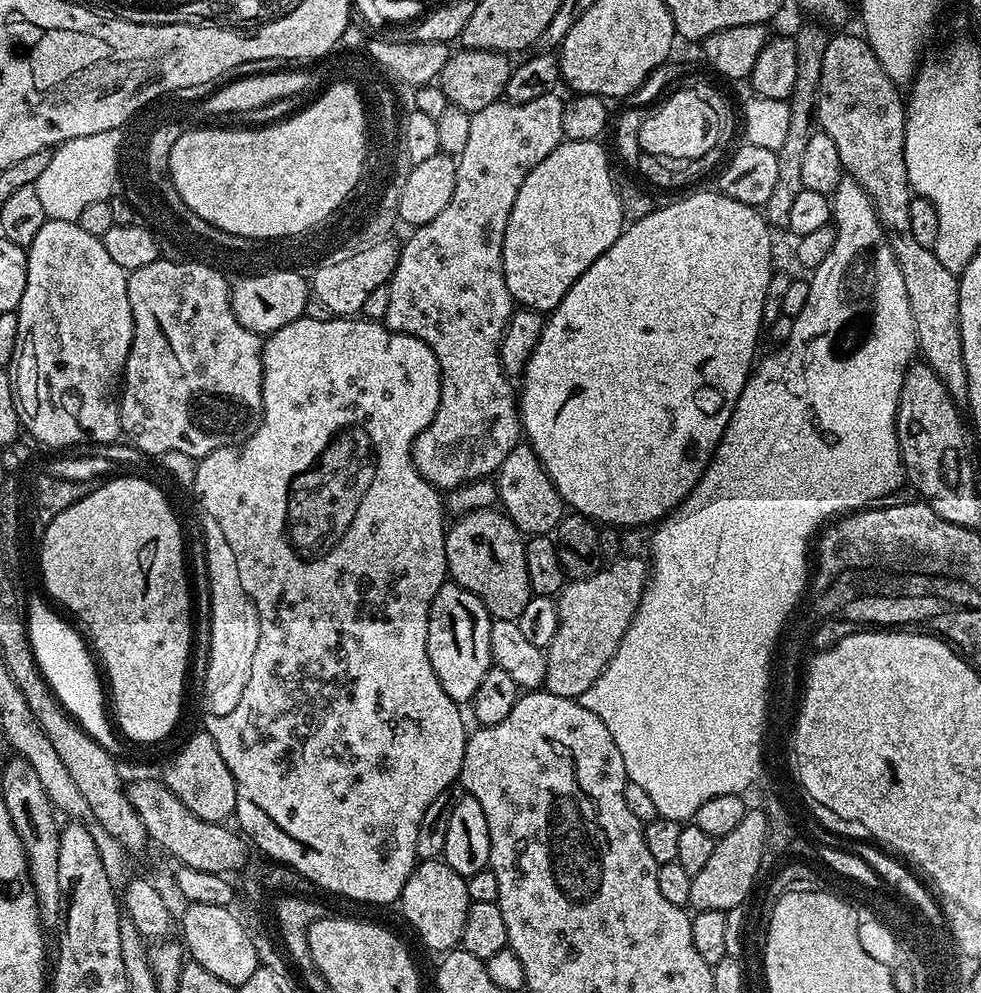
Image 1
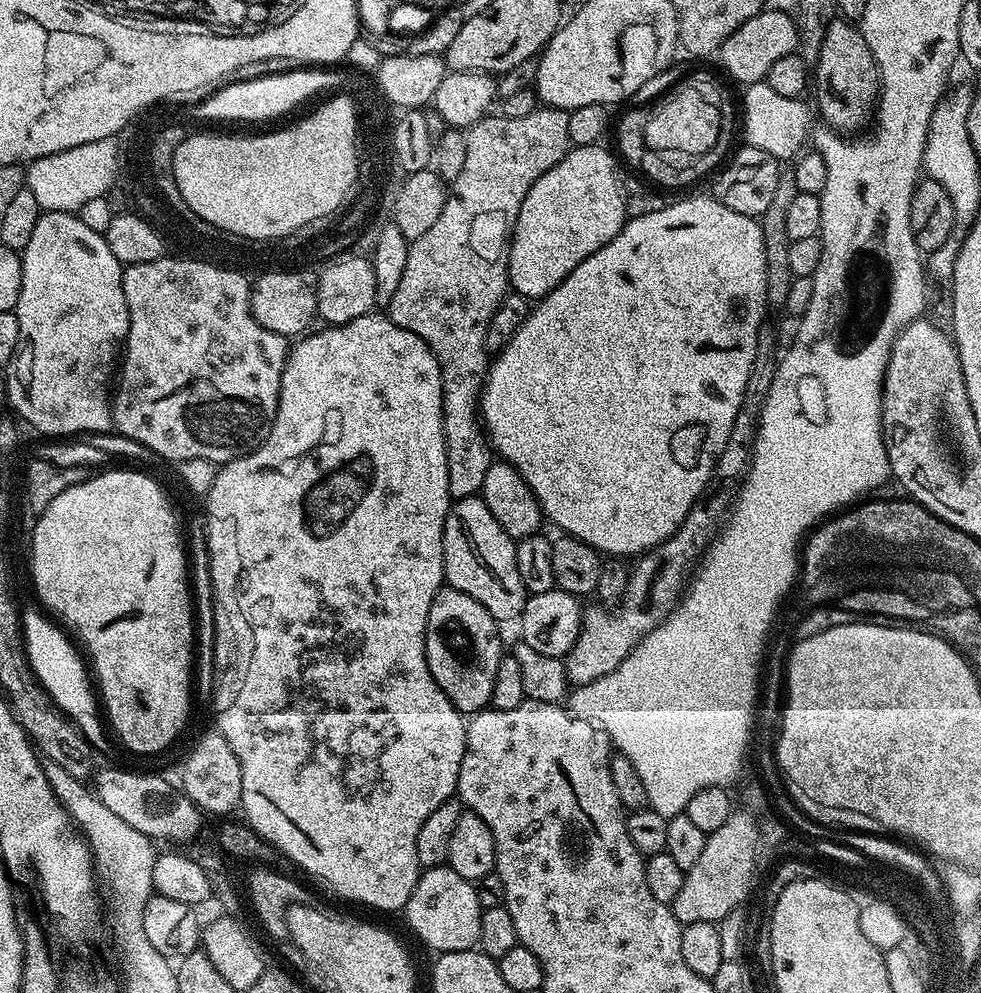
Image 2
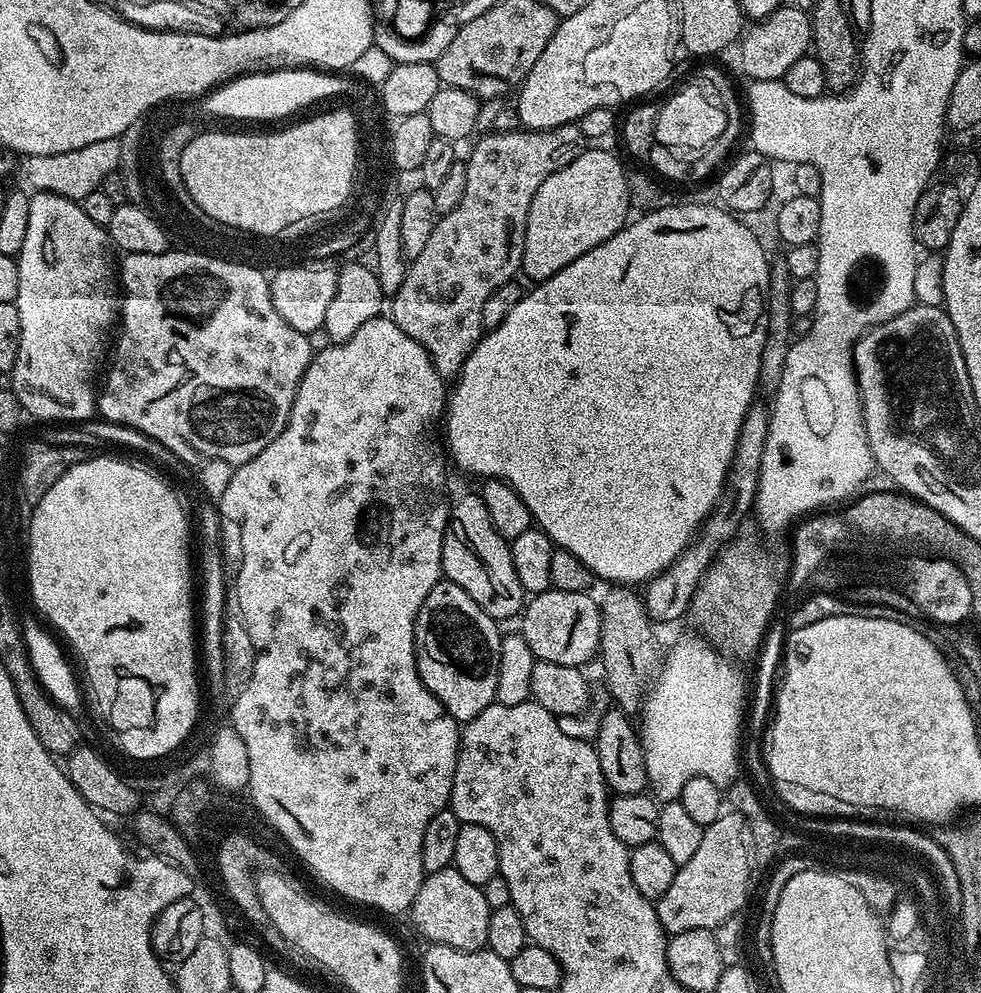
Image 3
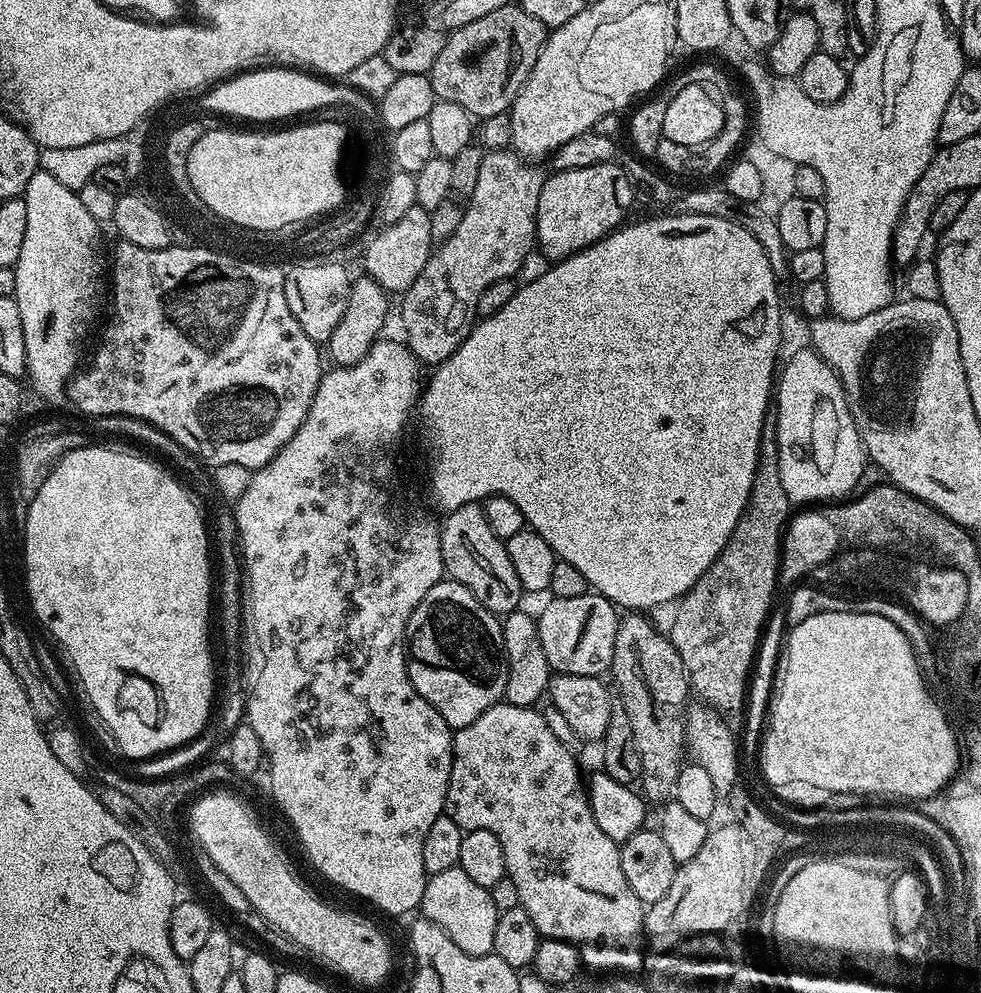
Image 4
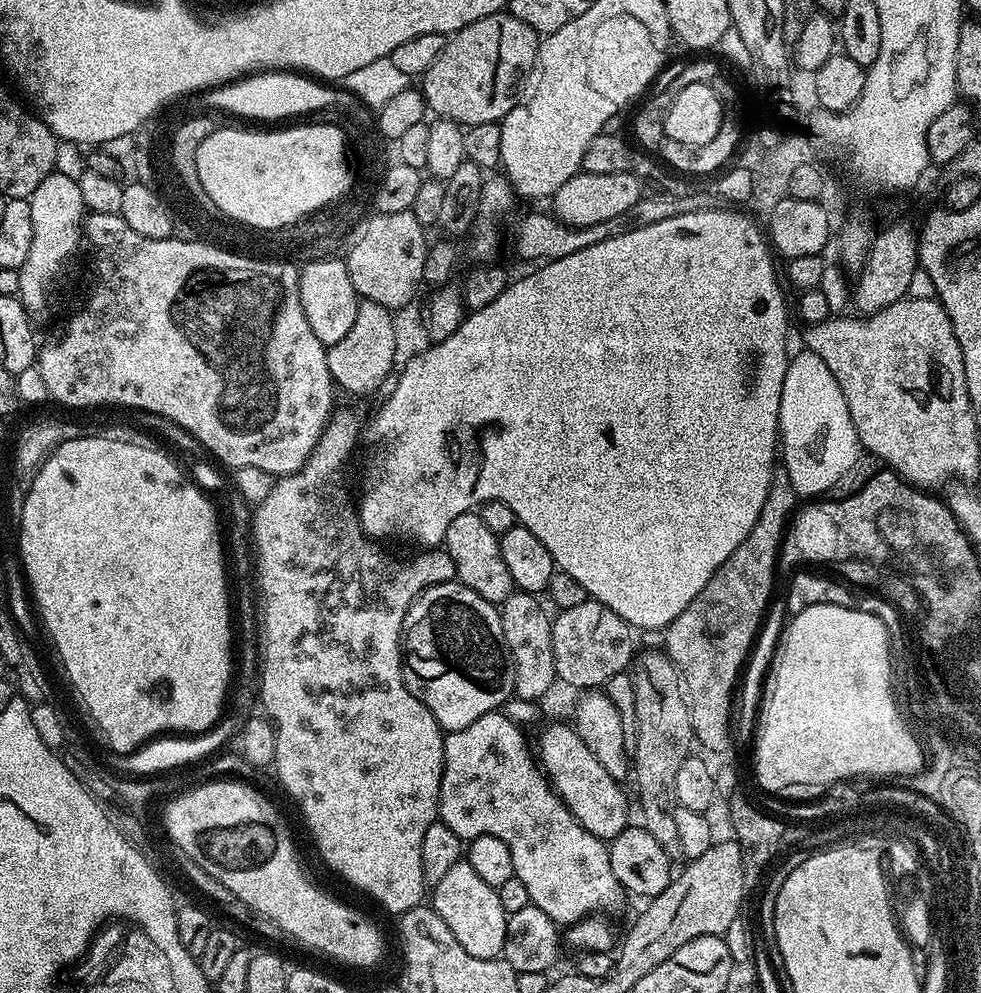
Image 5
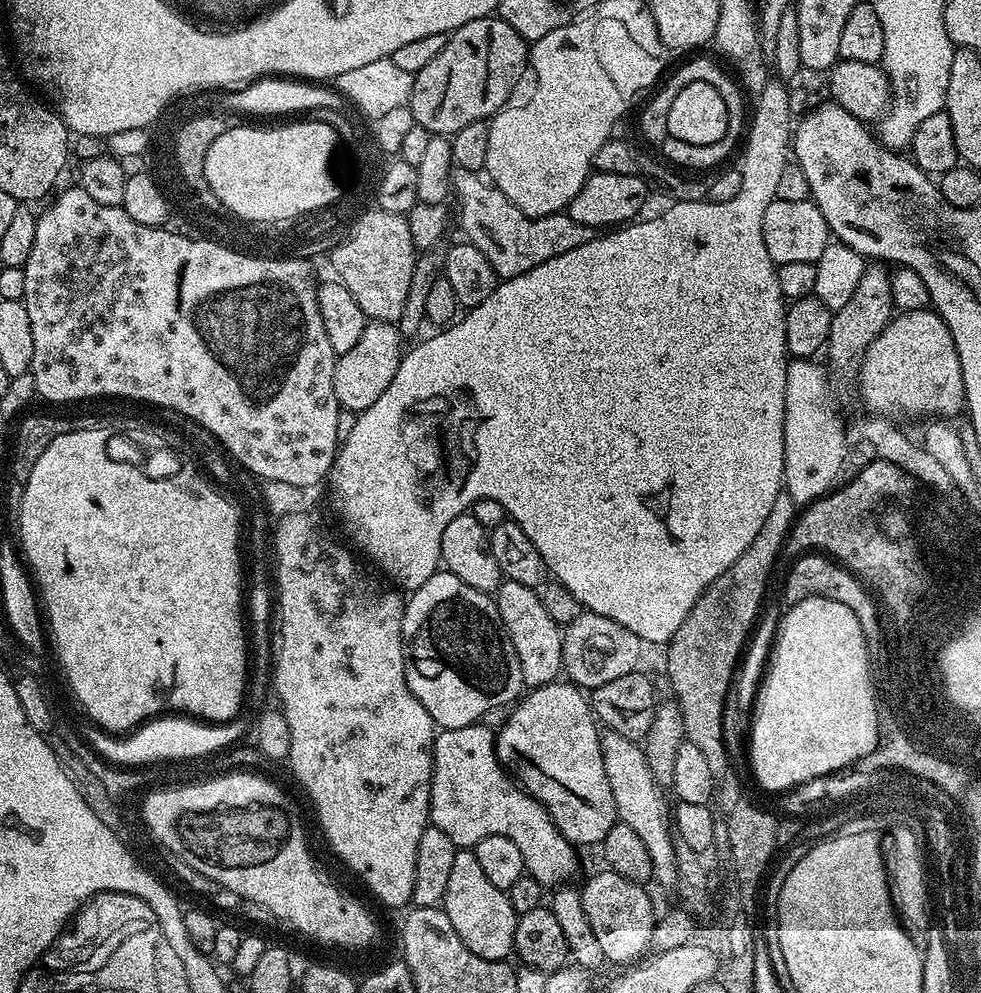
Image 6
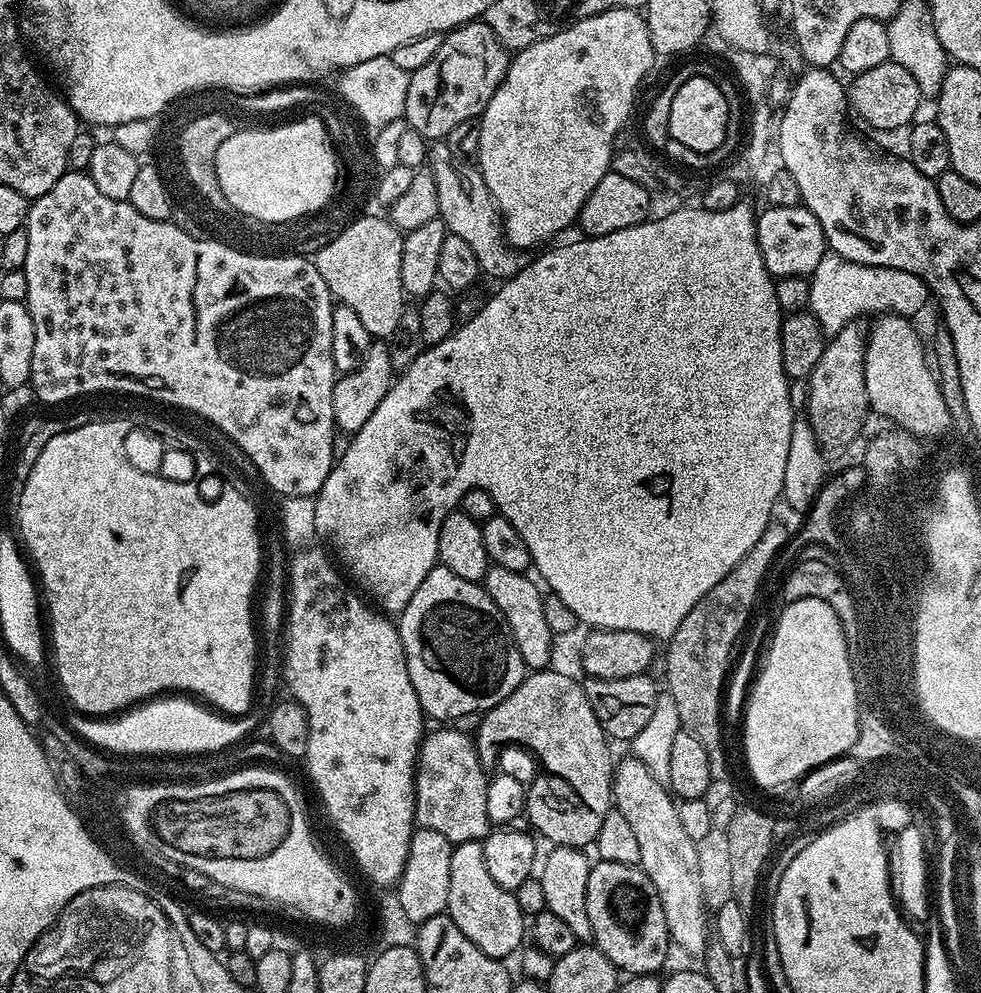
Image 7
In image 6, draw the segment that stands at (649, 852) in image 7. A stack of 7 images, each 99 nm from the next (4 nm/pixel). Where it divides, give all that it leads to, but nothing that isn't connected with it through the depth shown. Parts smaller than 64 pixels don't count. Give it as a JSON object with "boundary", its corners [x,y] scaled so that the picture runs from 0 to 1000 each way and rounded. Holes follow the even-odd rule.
{"boundary":[[[617,736],[612,743],[614,771],[618,771],[618,783],[622,783],[622,800],[626,800],[626,812],[631,829],[643,832],[654,844],[659,856],[663,856],[666,883],[677,890],[689,885],[689,861],[687,838],[683,833],[683,814],[673,803],[674,791],[659,771],[659,759],[649,746],[634,743],[634,739]]]}

